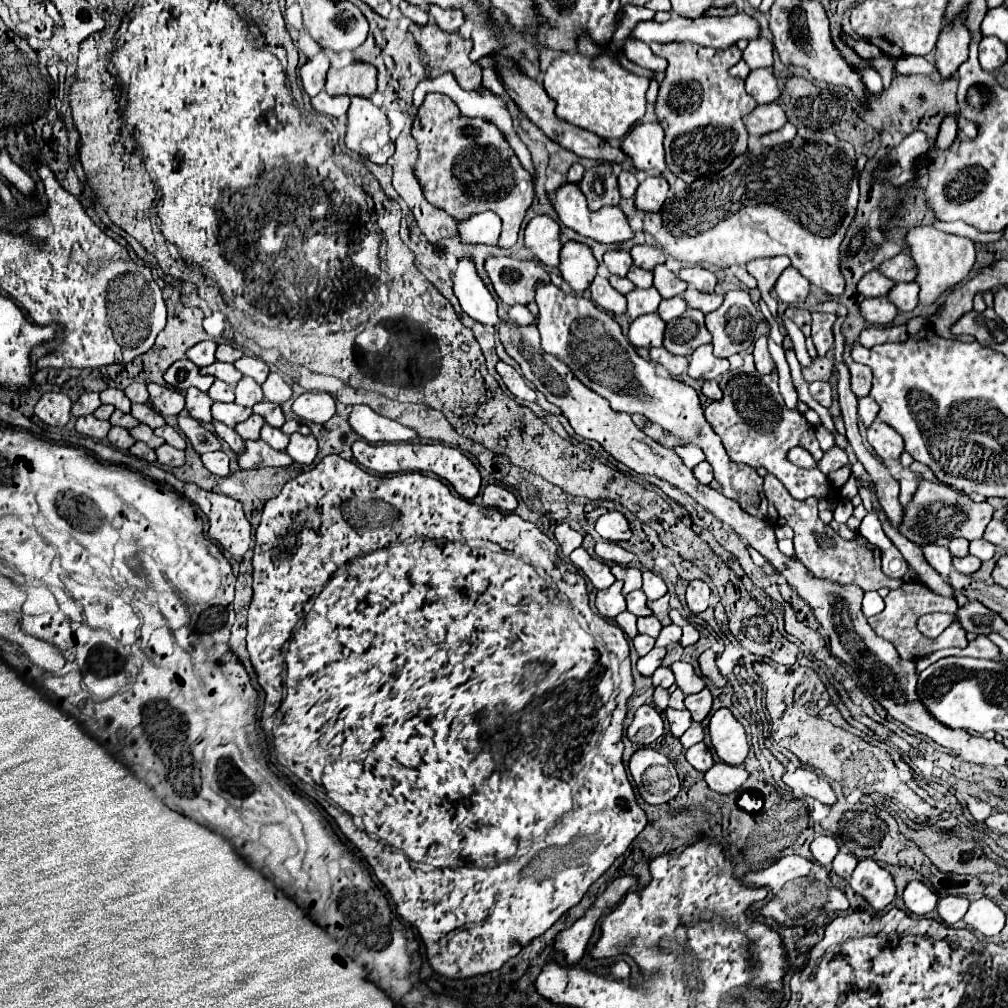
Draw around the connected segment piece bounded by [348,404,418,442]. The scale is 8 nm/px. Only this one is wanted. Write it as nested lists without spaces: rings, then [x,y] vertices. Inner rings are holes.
[[[366,404],[354,406],[348,422],[354,432],[368,442],[408,442],[418,436],[412,428],[406,428],[390,418],[376,414]]]

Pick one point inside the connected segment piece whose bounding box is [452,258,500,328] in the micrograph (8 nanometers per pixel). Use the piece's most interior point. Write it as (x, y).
(476, 301)

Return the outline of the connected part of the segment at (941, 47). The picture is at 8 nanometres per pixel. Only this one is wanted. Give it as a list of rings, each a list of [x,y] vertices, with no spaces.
[[[964,16],[952,20],[952,24],[944,24],[936,42],[936,64],[942,78],[950,78],[958,66],[968,60],[968,44],[970,36],[968,28],[964,28]]]

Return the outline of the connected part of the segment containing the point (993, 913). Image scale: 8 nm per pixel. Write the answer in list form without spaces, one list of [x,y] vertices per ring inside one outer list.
[[[980,898],[970,904],[964,922],[984,936],[996,936],[1004,928],[1004,912],[990,898]]]

